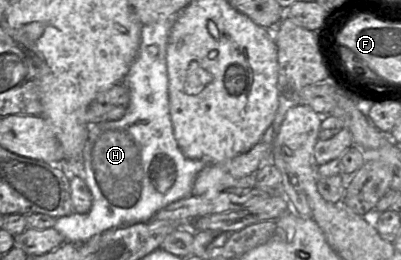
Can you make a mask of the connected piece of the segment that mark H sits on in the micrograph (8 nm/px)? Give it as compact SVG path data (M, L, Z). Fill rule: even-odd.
M167 18L143 25L138 54L121 82L128 87L130 93L130 102L125 115L119 120L101 122L90 127L89 136L83 148L80 171L70 174L80 174L85 180L92 194L92 207L85 214L73 212L57 218L53 228L64 237L66 242L83 243L109 229L149 222L162 208L192 196L196 176L208 165L202 159L186 158L181 152L173 132L169 111L166 50L174 19ZM159 161L167 168L166 173L163 173L162 176L156 172L156 169L160 167L157 165Z

